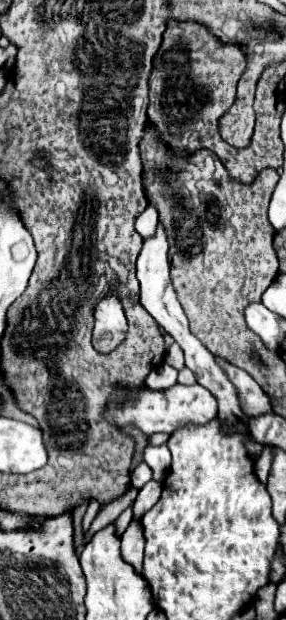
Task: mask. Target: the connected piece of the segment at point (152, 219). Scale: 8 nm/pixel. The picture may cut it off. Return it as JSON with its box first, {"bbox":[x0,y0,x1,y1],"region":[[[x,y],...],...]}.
{"bbox":[136,206,158,238],"region":[[[148,206],[138,218],[136,218],[136,232],[146,238],[148,234],[152,236],[154,234],[154,228],[158,224],[158,212],[154,206]]]}

